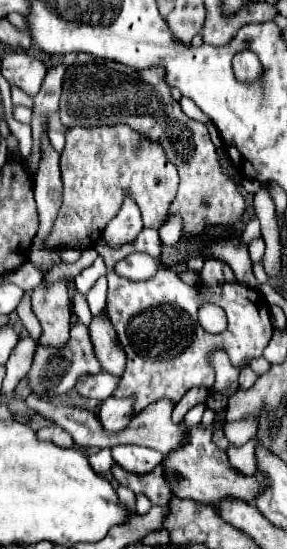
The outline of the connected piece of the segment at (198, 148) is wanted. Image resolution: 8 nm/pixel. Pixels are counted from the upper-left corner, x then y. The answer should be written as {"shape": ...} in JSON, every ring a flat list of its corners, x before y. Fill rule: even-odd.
{"shape":[[69,54,63,58,63,62,67,70,63,76,59,102,61,124,65,128,129,124,147,140,157,142,179,170,179,188,171,202,167,218,181,218,183,236,187,240,209,236,211,228,215,226,227,230,241,222,245,214,245,198,233,180,221,172,217,148,209,138,207,126,203,122,187,118,179,102,173,100,171,88,165,82,165,70,161,66,135,70,89,54],[203,200,207,200,207,206,201,204]]}

